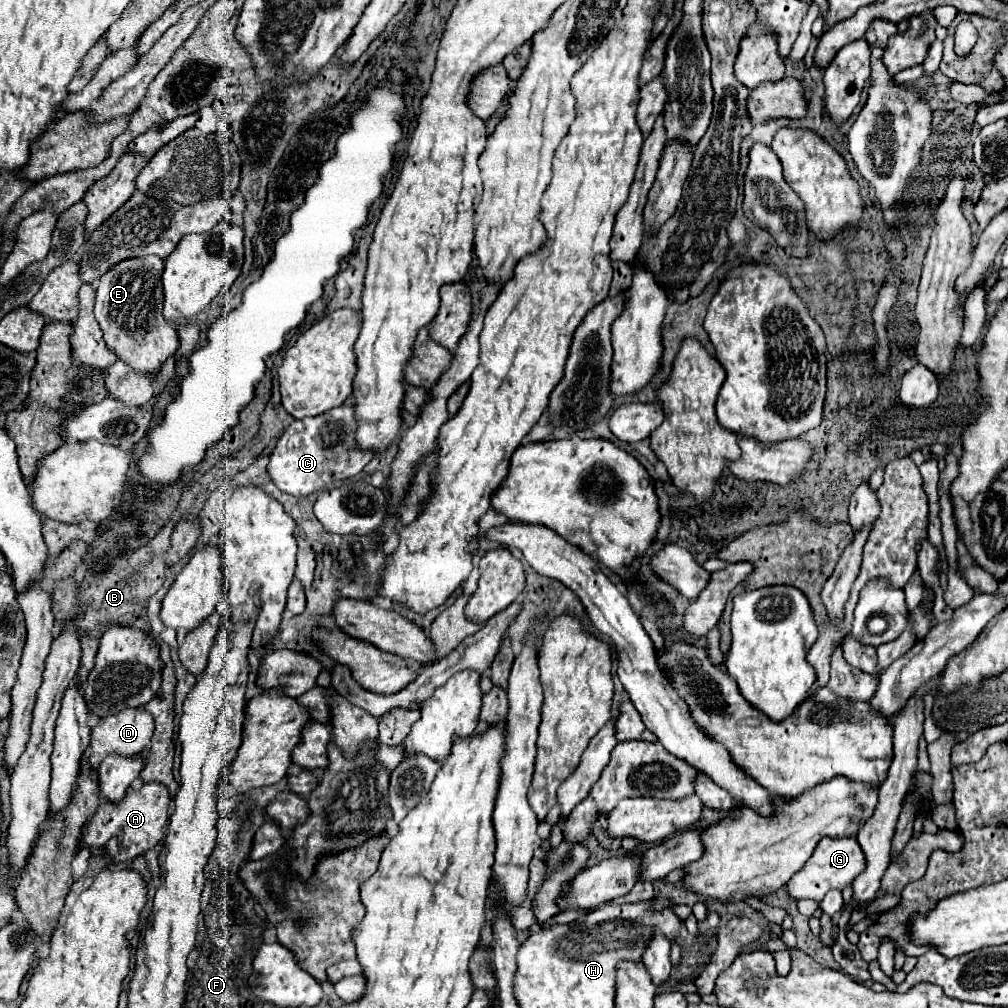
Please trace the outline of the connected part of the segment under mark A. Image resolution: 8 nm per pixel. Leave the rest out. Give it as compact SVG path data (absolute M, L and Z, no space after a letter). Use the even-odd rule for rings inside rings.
M144 784L140 790L128 788L126 798L120 804L110 804L106 800L100 800L96 814L86 824L88 832L82 836L82 846L102 848L112 836L120 834L120 854L114 858L114 862L132 860L164 840L168 808L170 808L170 792L164 784Z

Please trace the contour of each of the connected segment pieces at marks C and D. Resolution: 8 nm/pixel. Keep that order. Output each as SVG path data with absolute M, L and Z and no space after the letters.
M346 402L340 408L332 408L314 418L294 420L284 434L278 438L270 462L268 476L282 490L292 496L310 496L318 490L336 488L344 480L362 472L362 468L372 460L370 452L360 452L354 444L354 410Z
M124 708L122 712L114 716L102 718L98 726L92 730L92 740L90 740L90 750L88 750L90 766L98 768L108 754L118 754L126 758L140 756L142 752L150 748L152 732L154 732L154 720L150 718L148 712L144 712L144 708Z

